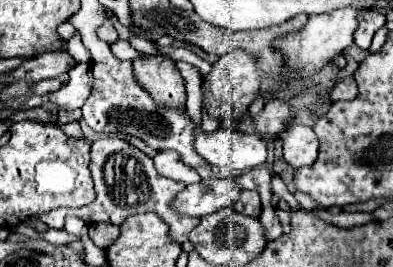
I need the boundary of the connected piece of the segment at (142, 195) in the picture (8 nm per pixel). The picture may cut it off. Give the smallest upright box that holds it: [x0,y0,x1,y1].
[24,137,200,243]

